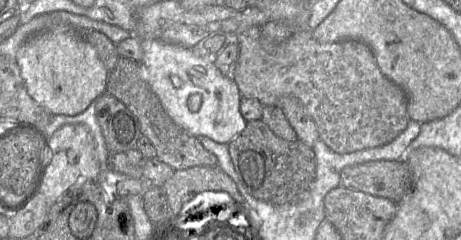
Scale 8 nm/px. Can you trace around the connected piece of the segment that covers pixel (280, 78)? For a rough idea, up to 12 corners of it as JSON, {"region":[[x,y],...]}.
{"region":[[261,27],[232,79],[263,106],[297,98],[335,153],[394,140],[405,92],[364,42]]}

